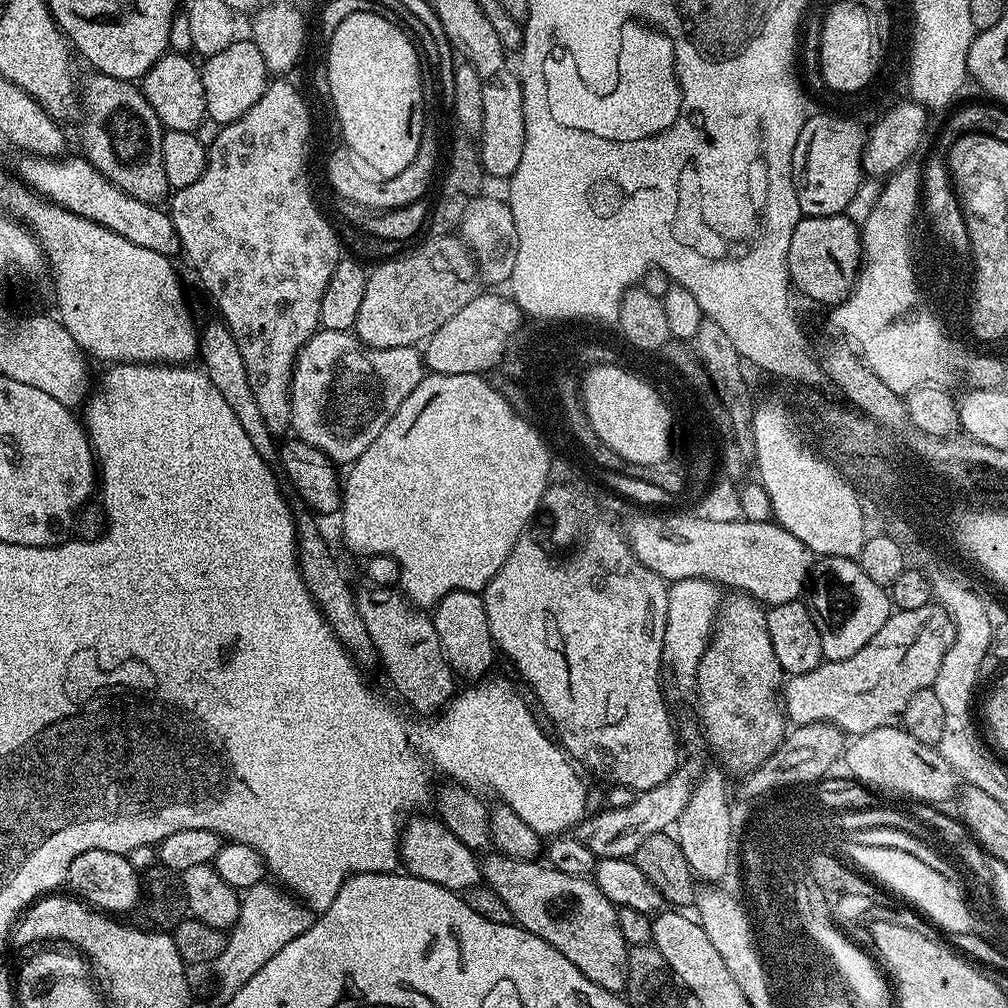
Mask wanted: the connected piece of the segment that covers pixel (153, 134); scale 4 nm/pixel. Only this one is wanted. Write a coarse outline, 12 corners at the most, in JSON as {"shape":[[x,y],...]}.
{"shape":[[131,80],[82,84],[80,144],[118,190],[169,195],[165,127]]}

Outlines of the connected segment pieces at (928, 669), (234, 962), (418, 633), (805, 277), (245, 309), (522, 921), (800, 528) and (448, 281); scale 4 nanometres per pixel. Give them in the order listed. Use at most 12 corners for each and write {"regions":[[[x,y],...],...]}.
{"regions":[[[945,608],[896,610],[850,658],[788,676],[793,725],[891,728],[956,640]],[[283,887],[246,889],[216,959],[225,997],[314,922]],[[392,586],[355,593],[373,653],[416,712],[457,677],[436,621]],[[851,215],[794,226],[788,278],[820,304],[843,302],[860,272]],[[276,78],[170,215],[275,438],[342,243]],[[501,852],[483,881],[519,927],[596,985],[627,989],[629,945],[595,881]],[[757,403],[754,468],[775,523],[817,557],[859,557],[861,494]],[[435,235],[367,275],[353,328],[415,347],[479,295],[468,245]]]}

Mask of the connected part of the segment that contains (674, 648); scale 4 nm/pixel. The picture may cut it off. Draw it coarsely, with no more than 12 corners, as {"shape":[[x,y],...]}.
{"shape":[[710,580],[668,589],[664,659],[695,689],[722,603]]}

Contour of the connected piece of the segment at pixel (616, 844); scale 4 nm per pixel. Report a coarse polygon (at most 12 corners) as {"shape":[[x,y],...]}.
{"shape":[[678,768],[630,806],[602,808],[574,837],[597,859],[629,859],[669,831],[695,771]]}

